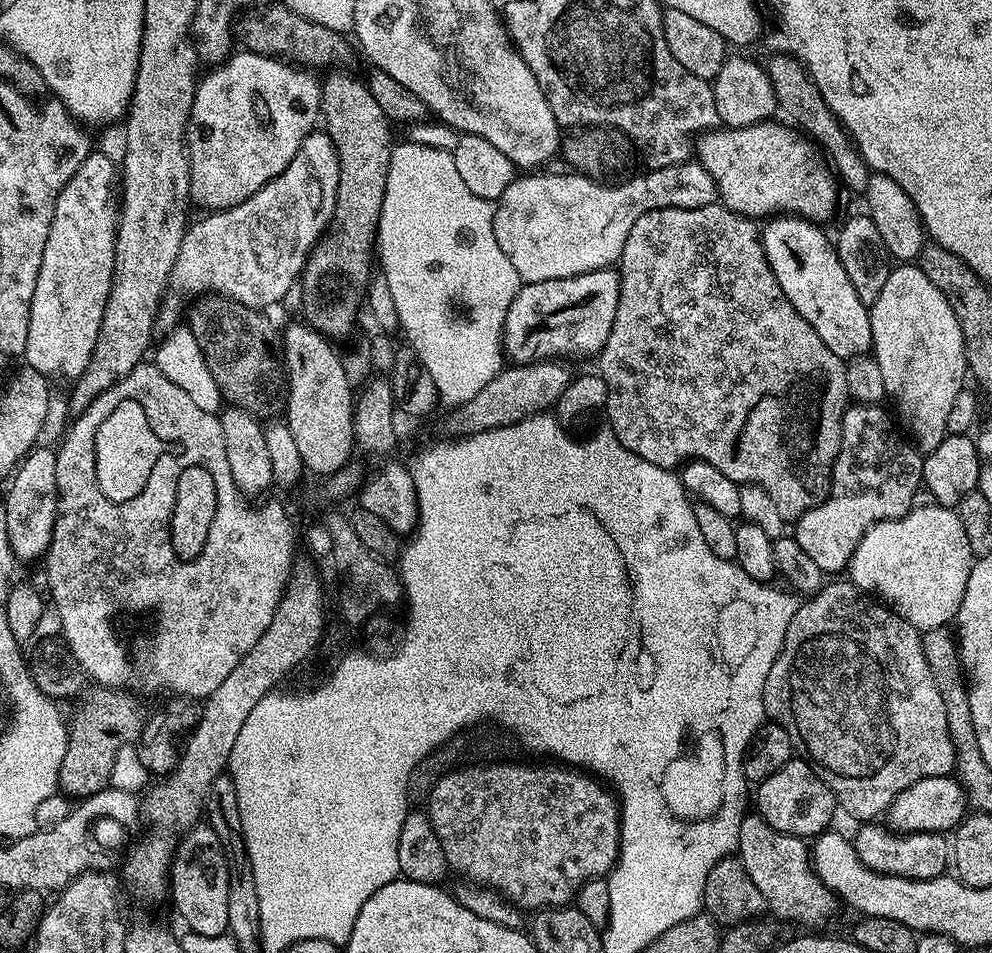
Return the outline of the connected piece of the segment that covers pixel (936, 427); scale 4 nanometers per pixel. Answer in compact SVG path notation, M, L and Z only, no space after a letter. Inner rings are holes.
M912 262L893 267L882 285L882 294L869 307L868 317L872 335L870 352L876 357L878 370L882 370L884 395L896 403L911 443L921 453L930 453L949 435L948 419L954 398L966 388L964 376L966 380L969 370L962 326L954 318L946 294Z

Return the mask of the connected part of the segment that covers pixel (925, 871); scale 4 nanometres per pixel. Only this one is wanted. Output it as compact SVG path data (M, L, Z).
M864 822L857 828L860 829L854 835L856 853L862 863L870 866L870 870L910 880L929 880L945 875L949 867L950 844L941 833L893 832L880 822Z

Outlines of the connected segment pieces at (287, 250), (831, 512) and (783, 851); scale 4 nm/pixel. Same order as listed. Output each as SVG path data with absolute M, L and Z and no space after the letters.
M313 130L306 139L303 140L302 146L299 147L295 157L288 164L286 170L282 174L274 177L270 182L262 188L262 190L256 191L253 195L246 200L246 202L239 203L238 206L225 209L217 209L207 213L206 218L200 219L198 222L193 221L188 228L184 231L182 240L182 246L179 247L178 258L175 259L174 268L171 271L171 276L168 279L168 286L166 289L166 295L161 301L161 307L157 312L157 325L164 330L170 330L179 323L179 316L181 319L184 305L182 306L184 299L192 300L202 295L204 292L210 292L216 290L217 295L221 297L232 299L239 302L248 308L254 308L257 310L267 309L266 306L270 306L280 301L292 288L294 282L299 281L301 274L303 273L305 262L308 260L309 254L312 252L312 248L320 240L332 222L332 216L334 212L334 206L337 204L337 192L340 178L340 156L337 154L333 140L329 138L328 134L322 130Z
M855 402L849 403L845 408L842 418L840 453L832 467L832 488L828 492L828 497L821 504L806 510L806 514L802 514L799 520L795 521L794 535L798 546L802 546L806 554L810 554L810 559L825 574L843 573L849 567L852 552L868 528L880 520L902 518L917 503L916 491L921 491L924 474L921 453L905 439L897 421L895 419L892 421L882 409L880 404L857 404Z
M747 813L738 834L737 857L760 894L765 909L782 920L802 924L820 924L832 912L832 891L816 877L811 869L811 853L803 837L774 830L759 813Z

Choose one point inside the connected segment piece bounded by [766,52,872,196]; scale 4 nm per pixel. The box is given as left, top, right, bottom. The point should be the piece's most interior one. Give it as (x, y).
(795, 93)

